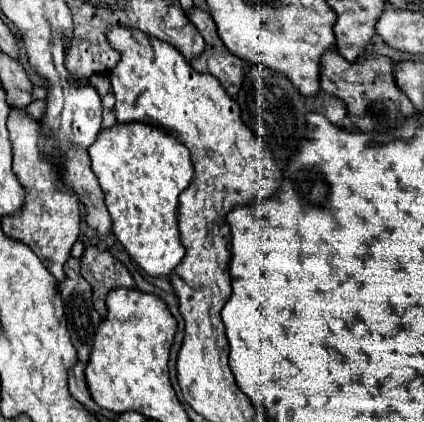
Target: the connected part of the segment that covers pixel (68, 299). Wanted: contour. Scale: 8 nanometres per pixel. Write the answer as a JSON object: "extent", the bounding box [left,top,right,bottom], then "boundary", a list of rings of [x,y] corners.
{"extent":[58,257,102,365],"boundary":[[[70,257],[64,265],[64,273],[66,281],[58,287],[58,293],[66,309],[68,331],[74,339],[78,357],[88,365],[92,341],[102,319],[92,303],[92,287],[80,273],[80,257]]]}

